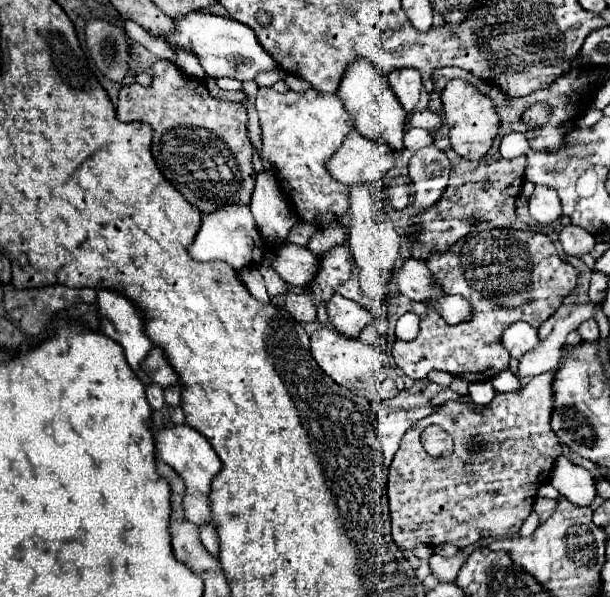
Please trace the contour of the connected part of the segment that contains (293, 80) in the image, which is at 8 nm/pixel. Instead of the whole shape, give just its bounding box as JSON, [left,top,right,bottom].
[286,74,310,92]

